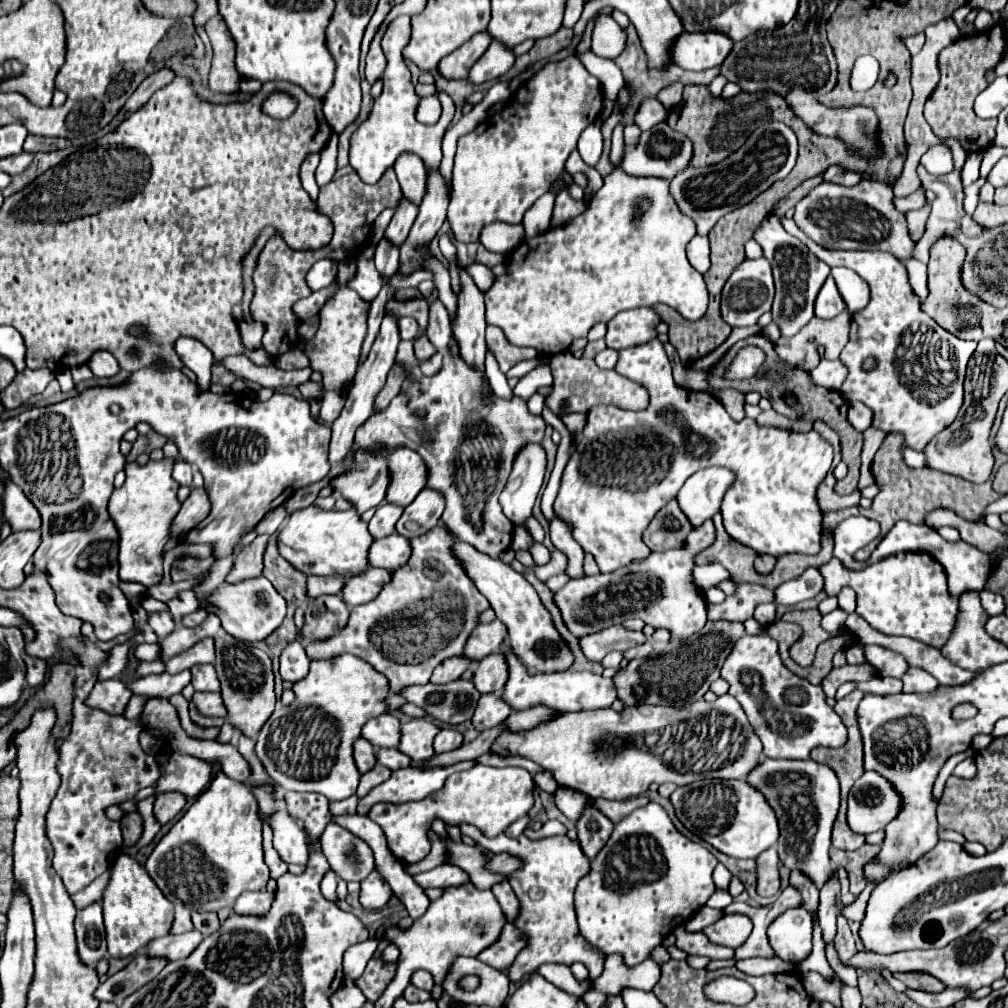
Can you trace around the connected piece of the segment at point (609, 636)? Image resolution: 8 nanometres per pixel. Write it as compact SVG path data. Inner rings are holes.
M621 627L603 629L599 633L587 635L579 639L581 651L589 661L601 661L609 651L617 650L624 652L627 647L641 645L646 637L641 631L623 631Z

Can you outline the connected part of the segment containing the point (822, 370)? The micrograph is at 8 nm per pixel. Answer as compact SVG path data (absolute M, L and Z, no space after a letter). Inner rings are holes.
M821 361L821 365L811 371L811 381L819 387L837 391L841 387L845 375L847 375L847 371L843 369L841 361Z

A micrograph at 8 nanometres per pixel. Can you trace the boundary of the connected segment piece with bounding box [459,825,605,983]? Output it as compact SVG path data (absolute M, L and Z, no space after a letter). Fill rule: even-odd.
M471 825L459 827L463 835L469 835L479 843L479 847L489 849L491 853L509 853L521 861L521 867L509 875L509 883L519 899L519 915L513 921L513 925L525 933L527 945L517 953L515 961L507 969L507 977L513 983L519 983L521 979L533 975L539 965L543 963L583 963L589 969L589 977L595 979L603 971L605 955L599 951L593 951L593 947L579 935L575 909L573 909L573 891L577 881L587 875L589 859L579 847L579 841L569 839L567 835L559 837L547 837L539 841L531 841L525 835L519 835L517 839L507 839L505 835L499 835L495 839L487 839L479 835L479 829Z

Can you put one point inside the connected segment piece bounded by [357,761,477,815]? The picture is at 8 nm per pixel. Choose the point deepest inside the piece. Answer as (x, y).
(407, 784)

